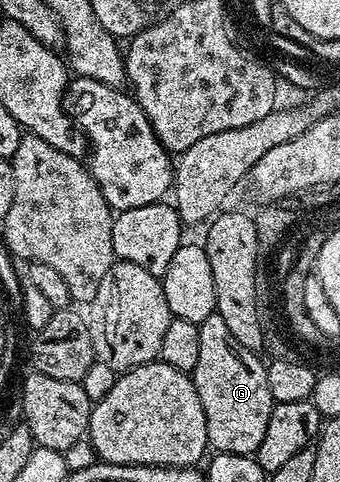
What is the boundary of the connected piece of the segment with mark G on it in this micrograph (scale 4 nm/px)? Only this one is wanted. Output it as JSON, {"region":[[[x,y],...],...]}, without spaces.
{"region":[[[219,313],[209,315],[199,326],[201,355],[193,374],[195,390],[205,407],[207,443],[215,453],[254,455],[265,439],[269,415],[277,404],[269,395],[267,365],[259,353],[249,351],[229,332]]]}

